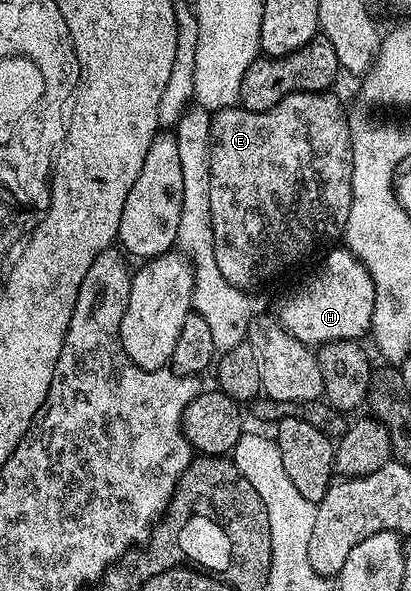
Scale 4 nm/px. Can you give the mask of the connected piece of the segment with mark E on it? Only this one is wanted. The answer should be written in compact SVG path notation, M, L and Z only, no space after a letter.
M325 92L322 94L291 94L282 99L278 104L274 104L274 108L270 108L266 112L250 112L241 108L239 105L232 106L228 110L217 110L212 114L212 155L210 156L210 220L214 228L214 260L218 260L218 268L222 271L222 276L226 276L226 280L230 280L230 284L234 284L239 290L252 292L255 286L263 284L267 278L276 278L283 270L288 270L291 266L296 266L299 262L307 260L311 254L327 251L333 245L332 242L341 237L344 233L344 225L350 216L350 204L352 203L352 136L353 127L348 127L348 118L344 115L344 106L335 98L335 93Z

